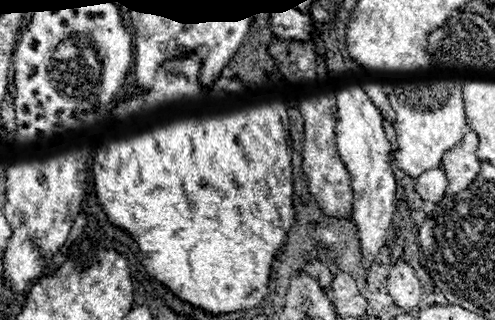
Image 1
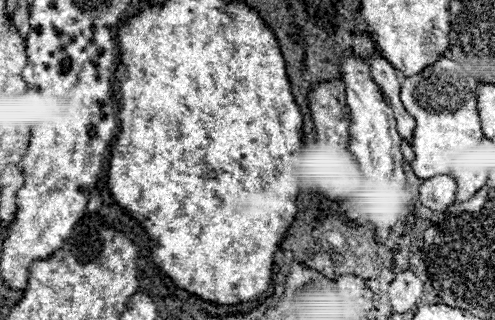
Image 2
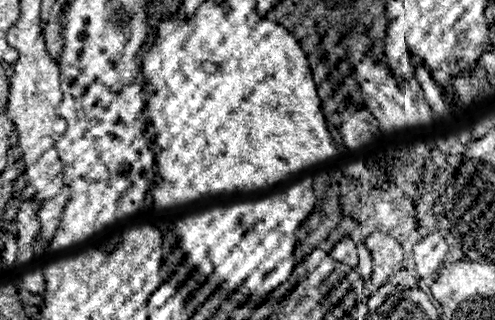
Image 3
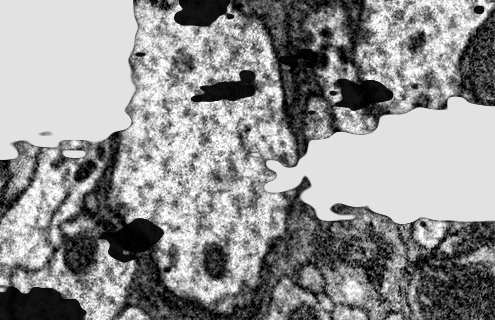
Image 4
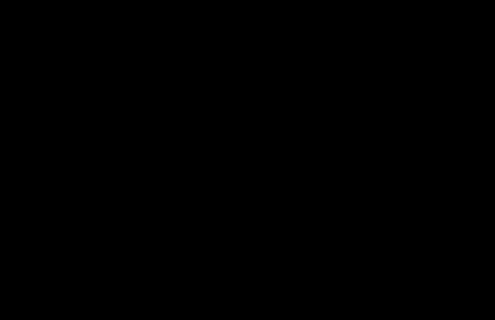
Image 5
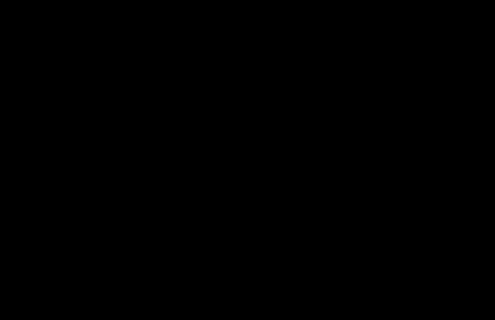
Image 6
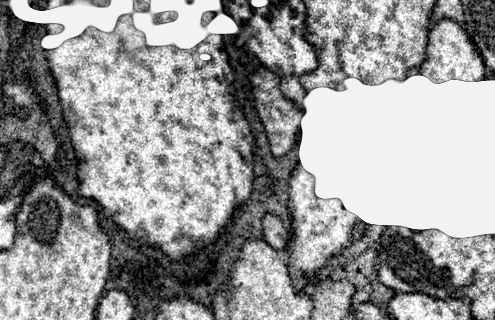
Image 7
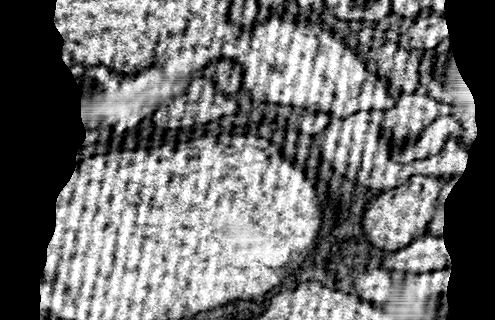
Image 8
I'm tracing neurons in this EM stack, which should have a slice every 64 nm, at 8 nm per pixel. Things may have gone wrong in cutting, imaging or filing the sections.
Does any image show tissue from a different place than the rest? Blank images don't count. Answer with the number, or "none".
none

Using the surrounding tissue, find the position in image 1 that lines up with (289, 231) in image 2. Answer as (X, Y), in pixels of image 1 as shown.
(283, 231)

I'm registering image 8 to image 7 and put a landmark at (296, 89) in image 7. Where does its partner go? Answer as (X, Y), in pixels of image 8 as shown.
(182, 84)

